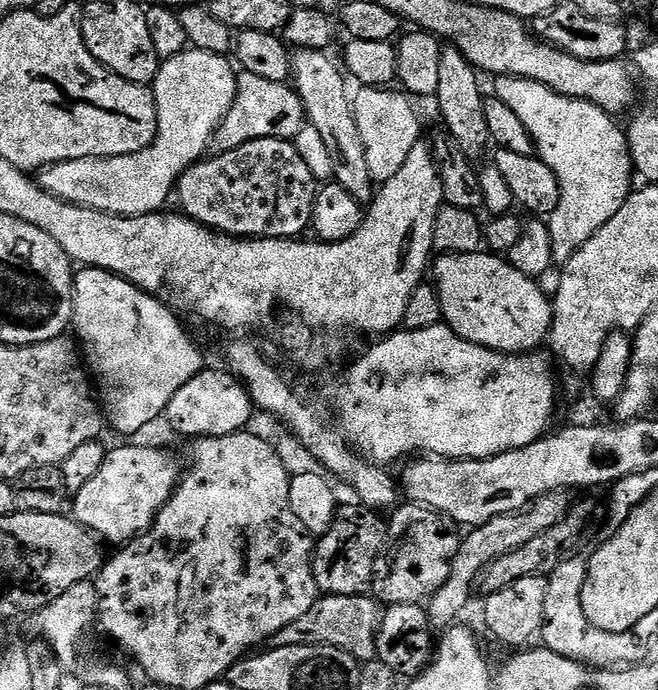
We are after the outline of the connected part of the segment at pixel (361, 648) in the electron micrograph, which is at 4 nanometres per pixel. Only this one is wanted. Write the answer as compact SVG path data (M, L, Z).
M321 595L298 622L286 626L274 638L275 647L295 644L325 644L346 650L358 662L376 659L376 630L380 626L382 608L371 595L326 596Z

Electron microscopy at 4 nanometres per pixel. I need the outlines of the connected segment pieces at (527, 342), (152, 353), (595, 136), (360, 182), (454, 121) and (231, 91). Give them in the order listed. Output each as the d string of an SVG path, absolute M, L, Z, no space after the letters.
M447 254L441 255L435 261L434 272L436 268L436 277L434 283L436 289L440 292L440 301L442 302L442 310L444 311L443 323L447 324L449 328L454 329L458 335L466 342L474 342L483 348L489 348L495 352L506 352L509 354L527 354L535 352L548 339L548 331L552 329L552 300L539 288L537 281L533 277L522 274L518 270L514 270L514 266L508 263L507 259L501 258L496 254L473 254L471 256L449 256Z
M84 266L75 273L72 282L71 327L75 339L82 345L83 359L94 373L98 403L106 417L107 427L128 436L124 438L135 437L132 436L135 432L142 431L155 420L159 421L170 398L174 398L174 394L178 394L178 390L182 390L182 386L186 386L186 382L190 382L190 378L197 376L205 367L199 346L188 337L187 330L180 325L175 315L179 316L153 293L143 292L137 284L131 284L104 268Z
M504 82L498 99L522 120L522 126L532 135L535 155L554 170L560 183L560 201L547 217L552 258L563 266L569 258L622 206L633 191L634 169L628 152L627 135L615 124L613 117L584 100L572 100L547 90L534 90L528 82Z
M311 48L293 51L290 56L290 80L294 91L300 95L307 123L312 124L314 130L318 130L318 135L326 145L326 151L330 153L332 180L342 186L342 190L346 190L350 198L354 198L361 206L367 206L371 204L374 195L370 162L366 162L366 148L362 146L362 136L358 134L350 92L348 96L347 90L344 89L345 77L338 64L336 69L335 62L328 55L327 51Z
M454 46L440 49L438 62L438 90L434 103L440 107L440 116L444 119L444 128L449 132L451 143L464 151L465 156L476 158L476 155L490 144L488 127L484 114L486 96L480 93L480 84L476 81L477 69Z
M185 50L163 61L154 81L156 136L152 139L152 144L134 154L74 158L52 164L39 173L40 187L62 202L105 212L111 216L148 216L152 212L161 211L186 169L191 168L209 151L212 136L234 102L238 76L237 73L232 73L233 65L228 65L224 59L223 55L215 52Z

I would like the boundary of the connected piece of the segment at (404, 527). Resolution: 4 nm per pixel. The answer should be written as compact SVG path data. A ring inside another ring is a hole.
M404 502L395 509L396 517L384 538L384 549L372 571L370 592L381 605L424 604L450 578L454 558L460 549L458 525L421 504ZM401 507L401 508L400 508ZM400 508L400 509L399 509ZM397 511L397 512L396 512Z

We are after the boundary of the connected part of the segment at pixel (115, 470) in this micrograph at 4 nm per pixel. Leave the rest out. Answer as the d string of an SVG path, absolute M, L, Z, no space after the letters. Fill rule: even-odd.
M128 442L125 448L116 448L105 455L102 462L102 470L82 486L82 490L74 493L76 500L76 512L74 519L76 523L87 528L89 532L95 534L101 541L109 545L123 546L136 539L137 536L145 533L156 521L156 516L166 506L168 499L175 492L177 484L182 479L182 464L179 464L168 452L163 452L160 448L143 448L140 444Z

